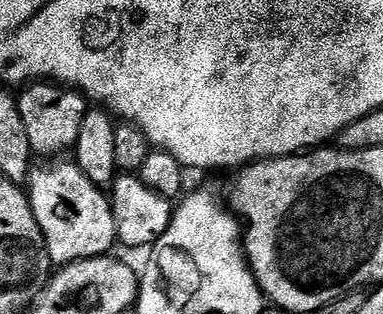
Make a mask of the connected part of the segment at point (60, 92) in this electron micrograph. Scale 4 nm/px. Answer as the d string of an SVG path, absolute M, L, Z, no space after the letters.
M43 78L25 83L16 96L18 114L22 114L22 126L26 126L26 138L37 157L52 158L63 148L71 149L78 138L78 126L88 112L89 101L75 87L65 86Z

